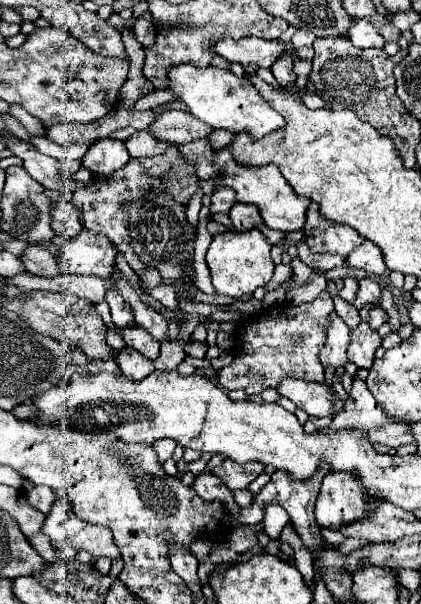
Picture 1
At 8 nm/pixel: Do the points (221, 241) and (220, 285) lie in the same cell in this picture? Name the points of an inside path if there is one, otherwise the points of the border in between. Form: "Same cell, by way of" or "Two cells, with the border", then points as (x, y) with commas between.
Same cell, by way of (220, 263)

